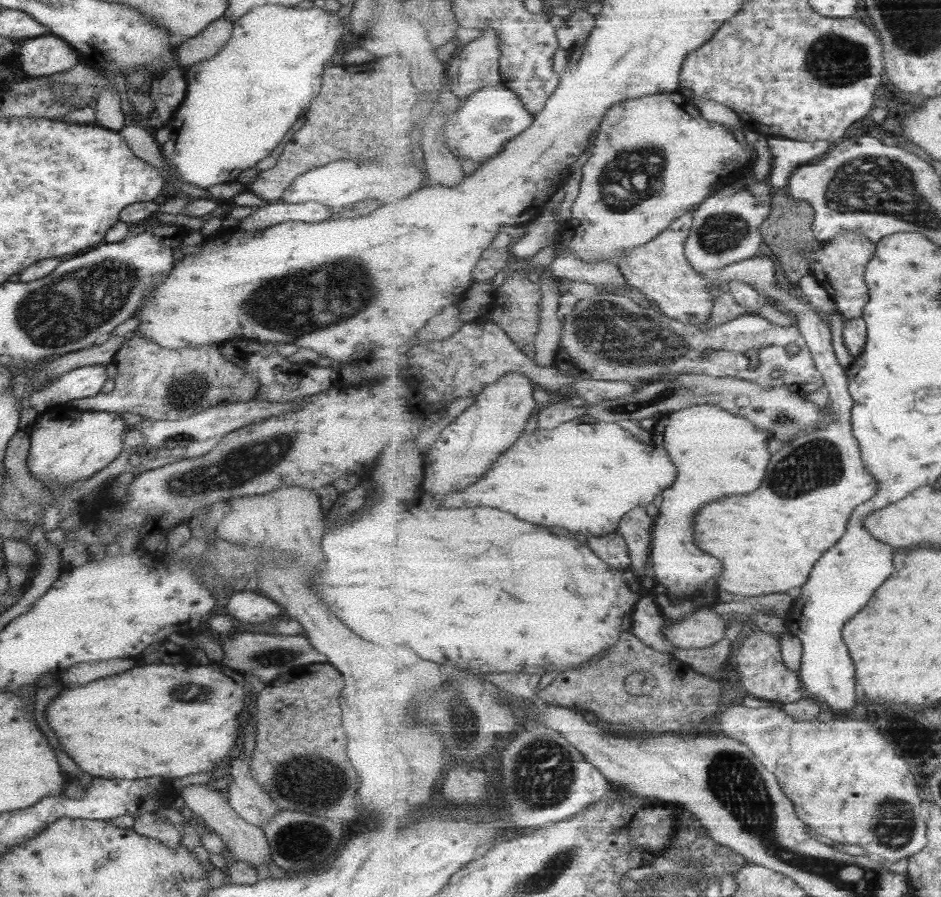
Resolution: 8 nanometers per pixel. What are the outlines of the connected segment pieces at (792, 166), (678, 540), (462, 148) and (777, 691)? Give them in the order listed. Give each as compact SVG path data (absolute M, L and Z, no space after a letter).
M773 135L767 137L767 142L774 160L772 171L767 177L771 194L785 190L790 176L800 165L807 165L809 160L820 158L834 147L829 146L827 140L807 142Z
M694 405L675 413L664 414L658 420L652 435L655 445L667 449L671 462L677 468L677 480L673 486L663 492L662 503L655 517L653 542L651 548L652 568L656 586L651 590L654 599L662 608L667 621L679 622L698 609L711 606L718 602L717 578L723 572L721 560L709 556L697 542L693 542L693 534L696 527L696 516L698 512L709 502L731 496L731 494L749 494L753 490L761 488L761 482L767 474L767 466L771 462L769 452L769 440L771 434L765 433L763 429L755 425L755 422L739 417L717 405Z
M502 83L461 98L457 111L446 114L445 138L450 151L457 158L463 156L482 165L501 153L506 143L517 138L533 123L534 116L522 103L518 93Z
M753 627L739 637L737 644L739 649L736 654L736 668L740 676L739 691L748 691L754 697L784 704L806 698L806 690L804 690L799 672L789 670L784 663L779 637L775 638L768 632Z

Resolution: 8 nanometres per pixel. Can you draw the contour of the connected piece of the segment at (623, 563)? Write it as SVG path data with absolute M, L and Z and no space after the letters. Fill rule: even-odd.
M616 531L607 536L587 536L586 542L603 560L614 568L629 568L632 558L628 544Z

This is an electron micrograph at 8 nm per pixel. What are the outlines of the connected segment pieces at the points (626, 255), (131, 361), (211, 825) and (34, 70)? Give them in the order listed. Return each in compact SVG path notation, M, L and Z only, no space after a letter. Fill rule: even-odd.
M693 212L680 216L655 240L620 252L617 262L627 279L628 286L640 289L649 304L685 324L707 322L711 318L711 310L715 308L715 300L707 280L708 275L697 272L686 255L686 242L693 223Z
M137 334L132 337L129 336L121 343L112 360L118 375L114 378L114 387L111 392L71 400L67 402L71 407L79 412L109 412L115 414L128 412L153 421L177 421L220 405L251 401L257 397L258 393L257 381L245 374L238 365L225 360L219 354L217 343L207 344L199 348L165 349L151 342L148 338Z
M191 784L178 791L178 804L185 804L190 812L199 816L198 820L202 826L215 831L224 842L225 848L235 859L246 862L250 866L267 864L270 848L266 838L261 834L261 829L239 818L228 805L226 799L224 792L211 791L203 784Z
M51 34L20 41L14 56L27 80L67 72L78 63L75 50Z

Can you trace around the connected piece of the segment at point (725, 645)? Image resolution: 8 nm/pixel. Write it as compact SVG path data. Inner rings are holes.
M725 637L721 642L707 648L676 649L674 655L699 674L722 677L723 664L729 658L734 643L736 642Z

